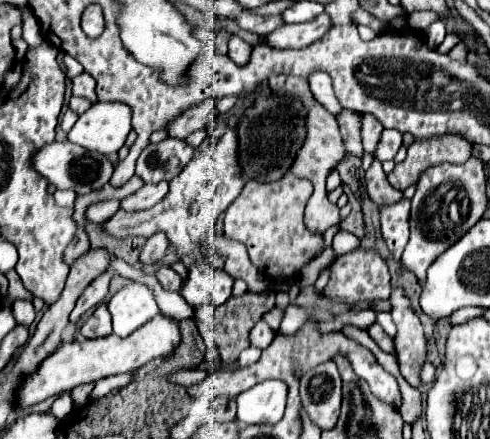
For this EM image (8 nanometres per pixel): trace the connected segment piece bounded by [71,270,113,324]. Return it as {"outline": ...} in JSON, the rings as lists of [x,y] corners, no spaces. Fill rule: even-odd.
{"outline":[[[105,270],[103,274],[99,274],[87,288],[85,292],[81,294],[81,298],[77,300],[73,312],[71,312],[71,322],[75,324],[89,308],[97,306],[109,292],[109,280],[113,278],[113,270]]]}

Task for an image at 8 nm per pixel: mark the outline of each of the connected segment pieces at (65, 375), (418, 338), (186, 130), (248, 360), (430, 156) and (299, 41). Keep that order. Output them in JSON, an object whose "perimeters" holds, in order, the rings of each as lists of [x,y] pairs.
{"perimeters":[[[[157,314],[151,322],[143,324],[139,330],[135,330],[131,336],[127,338],[119,338],[115,334],[111,336],[105,336],[105,338],[95,338],[95,340],[83,340],[83,344],[79,342],[63,342],[41,366],[39,370],[27,378],[21,388],[19,388],[19,394],[17,394],[17,406],[19,408],[27,408],[27,406],[33,406],[37,402],[43,402],[51,396],[59,396],[67,390],[73,390],[75,386],[79,384],[89,384],[89,382],[97,382],[99,378],[105,378],[105,376],[113,376],[113,374],[123,374],[123,372],[137,372],[141,366],[145,366],[147,362],[155,360],[155,358],[161,358],[161,356],[167,356],[171,354],[181,342],[181,334],[179,334],[179,322],[173,320],[173,318],[167,318],[163,314]]],[[[393,288],[389,302],[393,304],[391,316],[399,330],[395,338],[399,370],[409,385],[417,388],[421,384],[419,370],[422,368],[427,353],[427,340],[423,336],[423,326],[415,310],[411,308],[411,302],[403,288]]],[[[211,98],[187,108],[179,118],[175,118],[175,122],[167,124],[167,134],[169,138],[179,138],[185,140],[191,132],[205,128],[209,116],[215,112],[215,102]]],[[[249,346],[247,350],[241,352],[241,356],[239,356],[237,362],[239,362],[239,366],[249,366],[249,364],[255,364],[259,360],[259,356],[261,356],[261,350]]],[[[445,134],[439,138],[415,140],[407,150],[407,158],[401,164],[397,164],[389,174],[389,184],[405,192],[419,180],[419,174],[425,172],[429,166],[441,162],[461,164],[469,158],[471,158],[471,144],[461,136]]],[[[323,12],[319,14],[319,18],[311,20],[311,22],[303,22],[303,24],[283,24],[279,28],[275,28],[273,32],[263,36],[263,42],[271,48],[305,48],[311,42],[319,40],[327,30],[331,28],[329,16]]]]}

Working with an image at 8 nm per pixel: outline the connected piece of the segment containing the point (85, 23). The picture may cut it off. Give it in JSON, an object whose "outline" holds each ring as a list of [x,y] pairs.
{"outline":[[[87,6],[85,12],[83,12],[83,18],[81,18],[81,26],[83,26],[83,32],[89,36],[89,38],[97,38],[101,36],[103,28],[105,28],[105,20],[103,20],[103,12],[99,6]]]}

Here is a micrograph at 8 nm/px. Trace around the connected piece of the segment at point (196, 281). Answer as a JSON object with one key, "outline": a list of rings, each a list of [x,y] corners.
{"outline":[[[195,262],[191,266],[191,276],[185,280],[181,288],[181,296],[193,306],[199,308],[203,304],[221,306],[231,296],[233,278],[223,270],[213,270],[209,262]]]}

